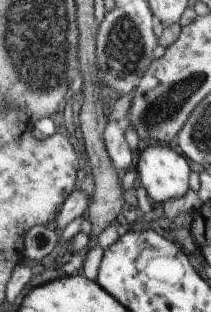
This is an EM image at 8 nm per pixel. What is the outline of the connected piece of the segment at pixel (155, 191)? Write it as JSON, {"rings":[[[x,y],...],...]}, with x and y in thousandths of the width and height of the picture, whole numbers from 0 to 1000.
{"rings":[[[739,462],[659,494],[649,577],[735,647],[853,635],[896,609],[900,532],[882,503],[796,468]]]}

